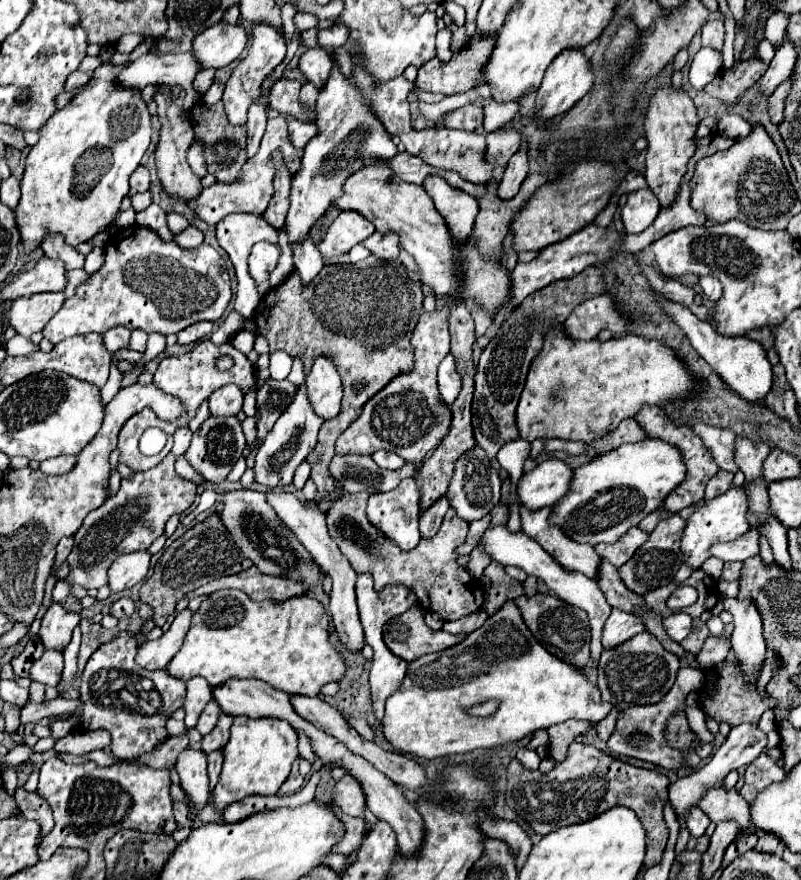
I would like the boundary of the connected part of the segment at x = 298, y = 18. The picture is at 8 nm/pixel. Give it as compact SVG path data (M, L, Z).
M300 12L300 14L294 16L294 24L298 26L298 30L316 28L316 26L318 26L318 18L316 18L316 16L310 16L308 12Z

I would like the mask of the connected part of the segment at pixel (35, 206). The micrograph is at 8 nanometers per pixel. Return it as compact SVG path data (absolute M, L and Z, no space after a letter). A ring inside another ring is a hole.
M104 62L94 70L86 88L40 128L40 138L26 156L26 170L22 176L22 198L14 208L16 226L24 244L24 252L40 248L48 234L58 234L70 246L88 242L98 232L104 232L116 218L124 196L130 190L130 176L140 166L142 156L150 144L150 114L138 90L114 86L114 78L126 66L112 66Z

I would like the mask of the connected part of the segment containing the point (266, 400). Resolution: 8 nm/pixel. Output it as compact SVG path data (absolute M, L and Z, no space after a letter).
M268 380L258 388L258 400L256 400L258 432L256 432L256 440L244 448L244 456L248 456L254 448L262 444L262 440L266 438L278 416L288 408L290 400L294 400L296 390L298 390L296 384L276 382L276 380Z

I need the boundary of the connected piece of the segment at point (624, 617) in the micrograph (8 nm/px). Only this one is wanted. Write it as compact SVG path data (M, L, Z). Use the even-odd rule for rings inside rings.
M614 608L602 630L602 648L604 650L616 648L616 644L624 644L626 640L630 640L632 636L636 636L642 630L644 630L644 626L638 616L620 612L618 608Z

